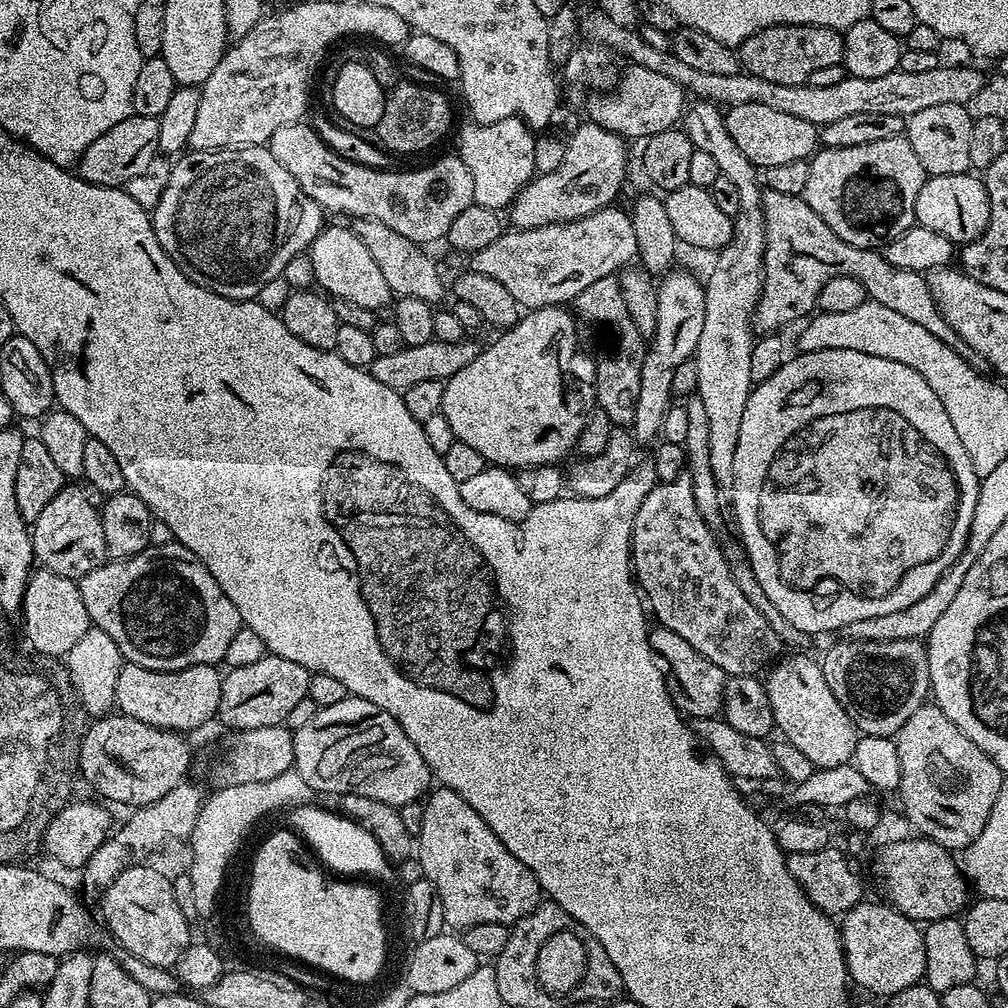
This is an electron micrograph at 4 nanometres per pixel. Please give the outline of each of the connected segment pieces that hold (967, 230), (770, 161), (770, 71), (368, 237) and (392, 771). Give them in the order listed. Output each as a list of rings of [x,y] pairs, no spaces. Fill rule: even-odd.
[[[976,174],[928,176],[922,190],[918,190],[918,202],[914,202],[916,224],[926,230],[934,230],[934,234],[942,234],[956,246],[977,240],[990,222],[990,198],[983,179],[972,175]]]
[[[758,102],[728,108],[724,112],[724,121],[738,150],[742,150],[742,154],[746,154],[746,158],[750,158],[750,162],[760,170],[786,162],[808,160],[818,148],[817,125],[782,114],[782,110],[773,110],[770,106],[758,106]]]
[[[775,24],[769,28],[758,30],[754,34],[750,34],[750,38],[746,38],[738,46],[738,64],[745,72],[749,72],[752,76],[758,78],[766,78],[766,82],[778,82],[778,86],[798,86],[799,84],[807,84],[810,74],[814,74],[814,70],[823,70],[826,66],[838,66],[844,62],[844,38],[843,35],[835,28],[827,28],[826,26],[814,26],[813,24]]]
[[[355,219],[352,229],[373,255],[374,262],[377,263],[378,270],[385,275],[386,284],[390,286],[393,295],[420,298],[428,303],[438,304],[444,292],[446,294],[446,284],[443,284],[433,260],[425,253],[427,251],[421,245],[403,237],[398,231],[377,220]]]
[[[349,694],[335,706],[317,708],[314,718],[295,729],[292,737],[294,771],[302,774],[313,793],[358,794],[400,809],[404,804],[417,803],[433,787],[432,771],[418,754],[418,746],[406,738],[406,730],[386,710],[360,696]]]

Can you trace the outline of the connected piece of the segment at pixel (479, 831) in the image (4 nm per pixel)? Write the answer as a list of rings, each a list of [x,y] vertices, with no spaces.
[[[440,786],[427,793],[423,805],[418,857],[424,879],[432,883],[438,890],[438,898],[442,898],[444,923],[449,929],[463,930],[478,926],[481,922],[498,922],[511,926],[538,907],[542,902],[538,878],[534,878],[530,869],[521,860],[514,858],[514,854],[510,854],[510,850],[502,846],[502,842],[498,842],[498,834],[494,834],[494,830],[490,830],[490,826],[482,822],[482,814],[478,814],[478,810],[474,810],[474,806],[466,802],[466,798],[462,798],[454,790]]]

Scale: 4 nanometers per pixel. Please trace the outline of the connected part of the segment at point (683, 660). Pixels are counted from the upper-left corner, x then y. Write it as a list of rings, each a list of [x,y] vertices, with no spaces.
[[[656,626],[648,633],[652,651],[656,653],[659,663],[666,669],[666,679],[672,694],[672,702],[685,717],[706,720],[715,717],[724,703],[726,677],[710,658],[702,658],[686,638],[674,634],[674,630]]]

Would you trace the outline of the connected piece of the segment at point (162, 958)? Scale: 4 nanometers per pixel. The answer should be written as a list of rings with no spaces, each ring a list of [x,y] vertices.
[[[148,862],[134,863],[126,870],[122,870],[118,878],[114,878],[114,882],[110,882],[110,886],[102,893],[104,899],[102,920],[111,939],[113,936],[124,947],[123,951],[127,955],[142,958],[142,962],[150,962],[152,966],[171,969],[178,962],[182,950],[186,950],[186,946],[190,943],[188,936],[190,921],[182,914],[178,906],[178,898],[174,898],[172,880],[164,877],[158,869],[151,868],[150,865],[151,863]]]

